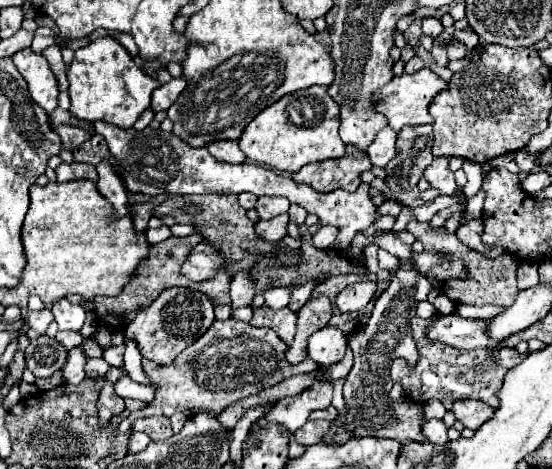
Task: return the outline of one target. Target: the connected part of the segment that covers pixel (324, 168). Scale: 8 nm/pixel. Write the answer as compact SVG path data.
M347 146L347 154L341 160L305 164L291 178L295 182L309 184L317 192L333 192L337 188L355 192L361 184L361 174L365 170L371 170L369 156L363 152L357 152L357 148Z

